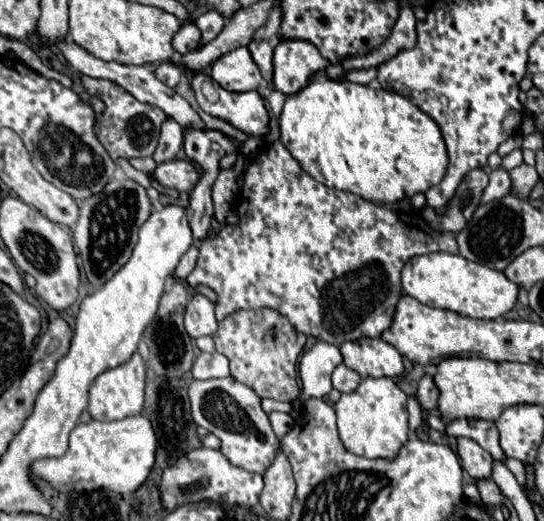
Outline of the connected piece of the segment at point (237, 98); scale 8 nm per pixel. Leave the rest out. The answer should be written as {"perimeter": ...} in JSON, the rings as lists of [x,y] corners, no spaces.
{"perimeter":[[[202,71],[195,72],[194,78],[192,78],[192,90],[204,112],[230,122],[236,128],[240,128],[252,136],[268,132],[268,112],[266,112],[264,100],[260,98],[258,92],[254,92],[254,90],[228,92],[220,84],[214,82],[214,86],[220,94],[220,100],[208,102],[201,90],[201,85],[205,80],[211,80],[211,78]]]}

